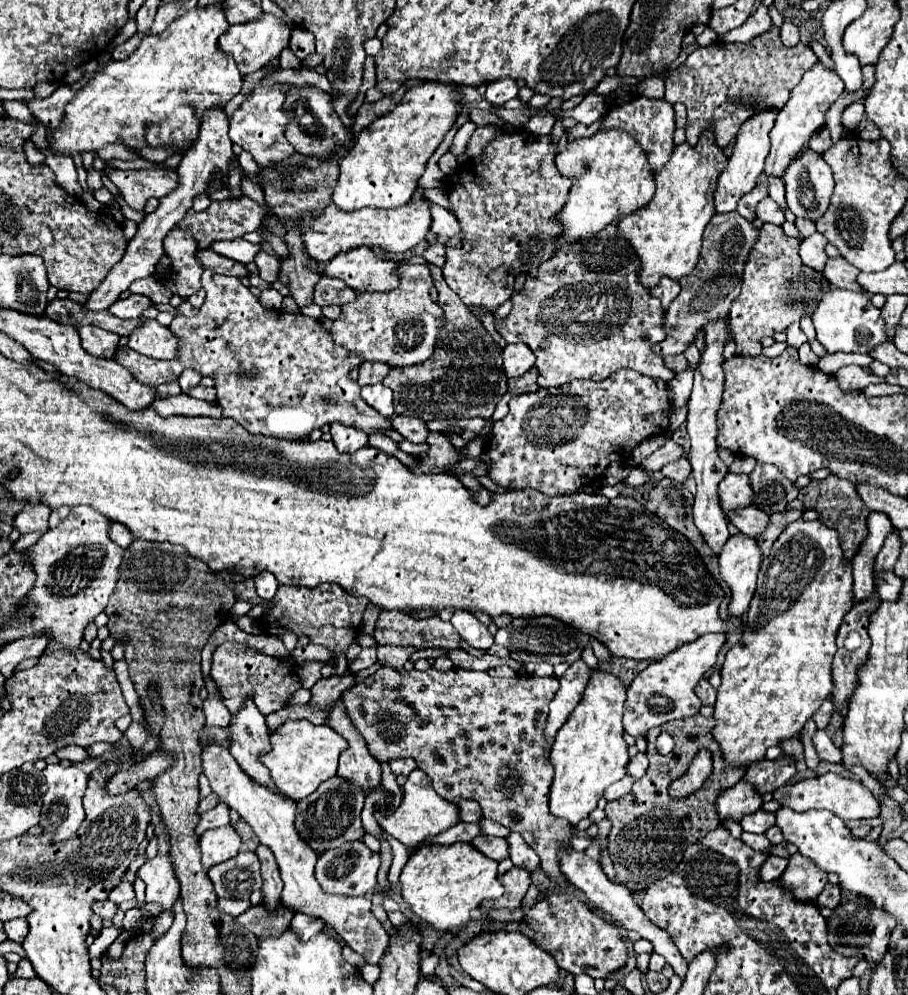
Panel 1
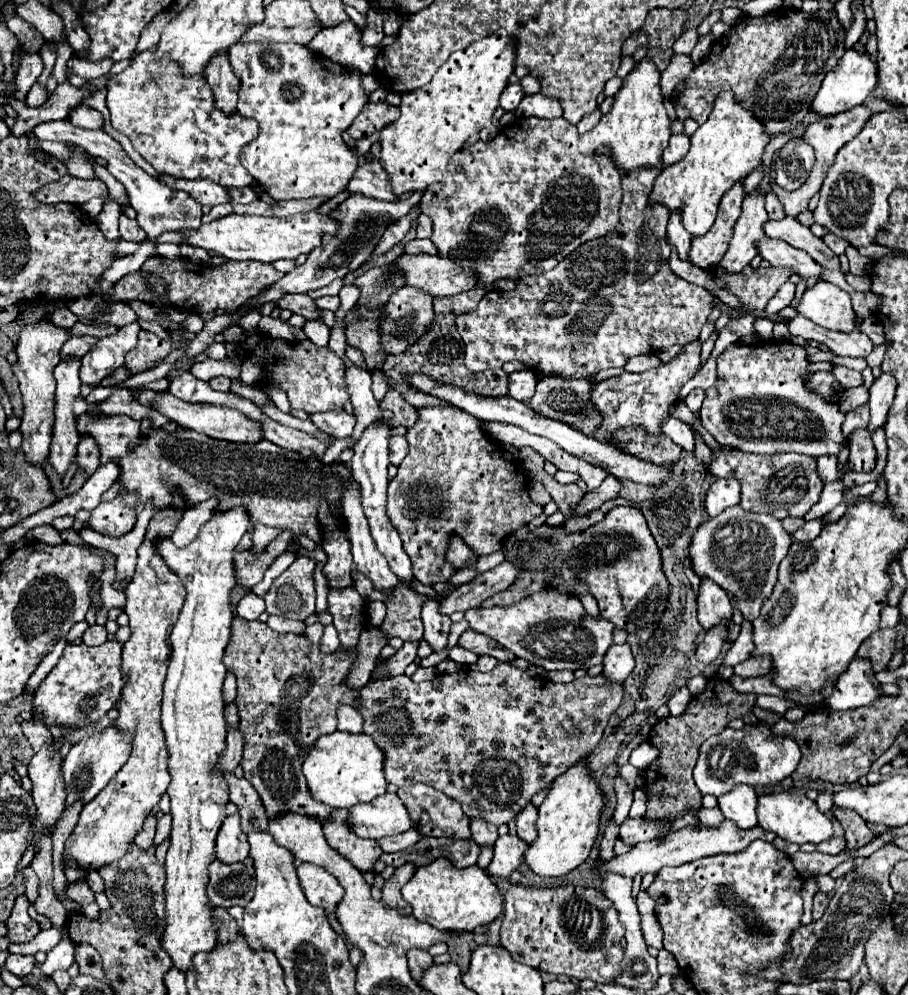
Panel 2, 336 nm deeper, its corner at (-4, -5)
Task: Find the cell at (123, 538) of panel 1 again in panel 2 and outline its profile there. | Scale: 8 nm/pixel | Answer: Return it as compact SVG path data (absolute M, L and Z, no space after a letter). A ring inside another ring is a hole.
M234 508L234 512L212 516L208 524L202 526L200 534L192 544L186 548L176 548L172 540L160 538L156 540L156 552L162 556L162 560L168 564L168 568L182 580L186 588L186 602L180 610L180 618L172 628L170 634L170 646L172 656L168 664L168 676L164 682L164 700L162 700L162 730L166 734L168 744L168 772L170 772L170 786L168 796L172 800L172 832L170 832L170 848L166 856L166 926L164 934L160 938L162 948L172 958L172 964L180 968L180 972L188 972L188 966L192 964L194 954L198 952L212 952L216 948L216 934L212 924L212 914L206 908L210 902L206 896L206 866L214 860L214 838L220 830L222 820L226 818L224 804L228 802L228 784L224 784L224 778L214 772L216 760L224 750L226 744L226 724L224 724L224 702L222 702L222 684L226 678L226 666L222 664L222 654L230 638L230 622L232 622L232 610L230 610L230 590L236 586L234 580L234 568L232 568L232 550L240 542L240 538L248 530L248 516L240 512L240 508Z

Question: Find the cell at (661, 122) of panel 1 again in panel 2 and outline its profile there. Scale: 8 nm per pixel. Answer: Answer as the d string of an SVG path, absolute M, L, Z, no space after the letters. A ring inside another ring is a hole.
M672 134L668 150L664 150L664 164L674 164L684 158L684 154L690 148L690 138L686 134Z

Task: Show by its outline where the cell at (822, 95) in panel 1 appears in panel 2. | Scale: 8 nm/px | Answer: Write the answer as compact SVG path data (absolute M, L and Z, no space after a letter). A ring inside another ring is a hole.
M756 188L744 198L742 214L736 222L730 248L720 262L726 268L726 272L742 272L742 268L750 264L752 258L758 254L758 240L766 238L764 224L768 222L764 200L766 194L760 192L760 188Z

